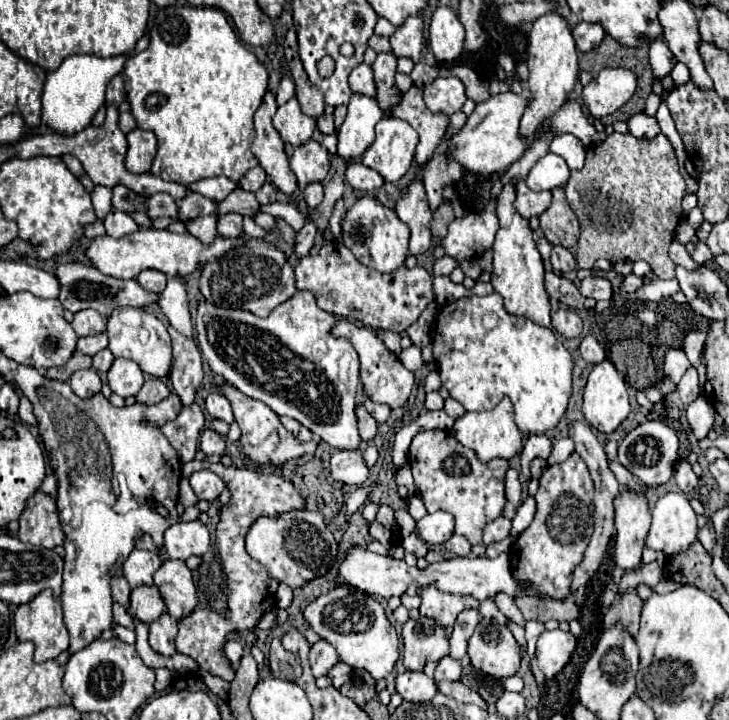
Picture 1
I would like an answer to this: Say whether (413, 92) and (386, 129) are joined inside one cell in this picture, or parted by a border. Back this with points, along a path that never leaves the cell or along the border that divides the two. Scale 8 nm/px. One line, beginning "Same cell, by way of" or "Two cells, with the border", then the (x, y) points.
Two cells, with the border (390, 115), (394, 116), (395, 118), (400, 118), (401, 120), (405, 120), (405, 122), (408, 122), (417, 131), (418, 144), (416, 147), (414, 160)

